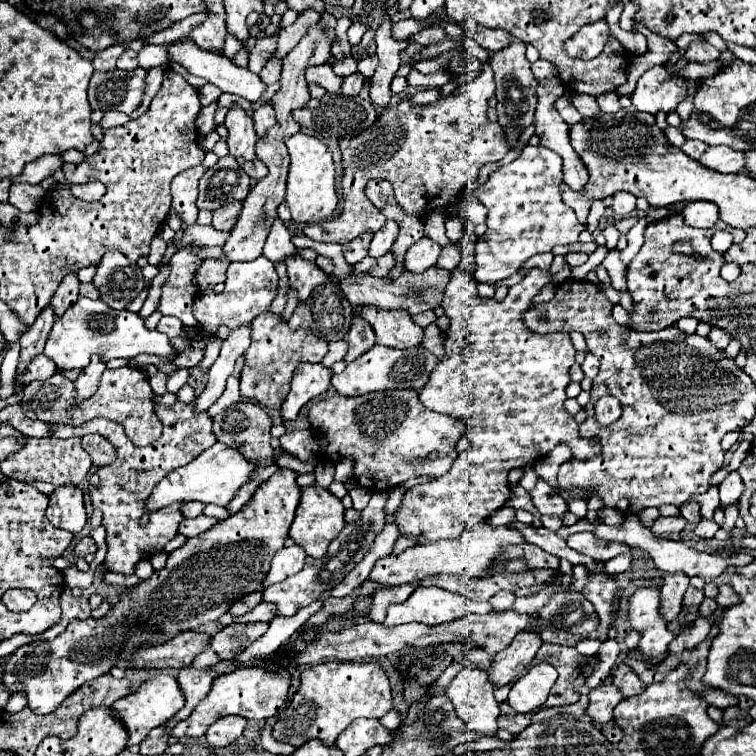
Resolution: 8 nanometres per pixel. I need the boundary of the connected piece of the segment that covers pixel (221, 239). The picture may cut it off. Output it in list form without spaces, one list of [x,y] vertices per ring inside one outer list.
[[[199,224],[189,226],[189,230],[183,232],[181,240],[179,240],[177,244],[173,244],[173,246],[167,248],[167,252],[165,252],[159,268],[161,268],[163,264],[167,264],[169,258],[171,258],[177,250],[181,250],[181,246],[189,246],[189,244],[197,244],[197,246],[223,246],[227,238],[229,238],[229,232],[219,232],[219,230],[211,228],[211,226],[199,226]]]

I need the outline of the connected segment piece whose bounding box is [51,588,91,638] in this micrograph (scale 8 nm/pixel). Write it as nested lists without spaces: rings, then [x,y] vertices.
[[[65,588],[63,594],[61,594],[61,614],[63,614],[61,624],[55,626],[55,628],[51,628],[53,638],[69,624],[69,620],[73,620],[73,618],[77,618],[77,620],[87,620],[87,618],[91,616],[89,600],[83,598],[83,596],[81,596],[81,598],[75,598],[75,596],[71,594],[71,590]]]

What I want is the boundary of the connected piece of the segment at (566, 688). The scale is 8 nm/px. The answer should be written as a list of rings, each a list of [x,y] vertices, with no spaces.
[[[543,644],[537,656],[533,658],[533,664],[539,662],[549,662],[551,666],[557,668],[559,678],[551,690],[551,696],[547,698],[547,706],[565,706],[573,704],[579,700],[577,688],[585,684],[585,678],[593,672],[597,666],[597,658],[587,658],[581,656],[575,648],[569,646],[557,646],[557,644]]]

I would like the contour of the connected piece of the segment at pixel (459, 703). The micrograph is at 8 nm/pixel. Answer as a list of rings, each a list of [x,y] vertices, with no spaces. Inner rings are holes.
[[[461,670],[445,688],[445,694],[453,702],[459,718],[473,732],[479,732],[483,736],[497,734],[499,706],[493,696],[493,686],[489,684],[487,674],[483,670]]]

